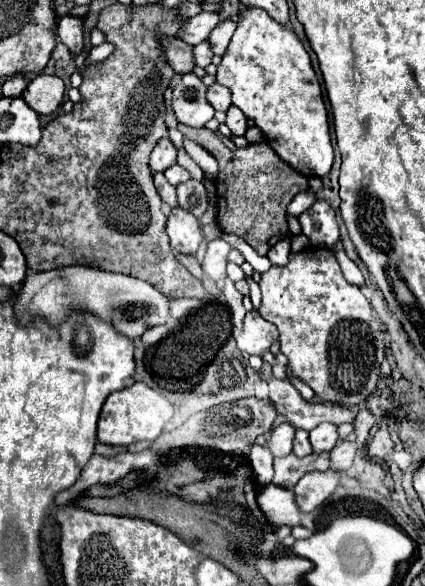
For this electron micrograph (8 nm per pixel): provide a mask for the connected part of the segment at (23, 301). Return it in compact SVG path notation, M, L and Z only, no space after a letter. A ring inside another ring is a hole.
M68 266L38 274L30 272L18 294L16 316L22 324L28 324L32 316L44 316L50 324L60 324L60 320L66 320L70 312L86 310L100 316L102 320L108 320L114 328L120 328L120 332L136 340L144 330L166 324L170 318L170 302L170 296L164 296L144 280L86 266Z

